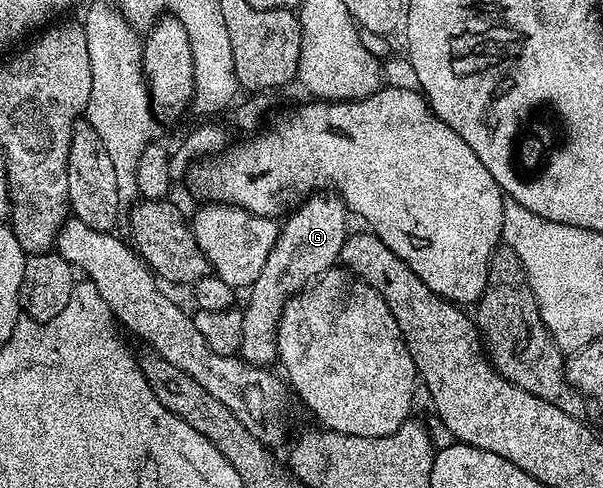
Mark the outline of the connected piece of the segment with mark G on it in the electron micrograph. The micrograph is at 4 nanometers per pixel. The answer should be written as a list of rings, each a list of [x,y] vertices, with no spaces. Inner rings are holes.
[[[316,192],[303,199],[286,215],[279,239],[261,268],[261,276],[249,287],[251,299],[242,307],[241,348],[243,361],[253,366],[270,367],[279,356],[279,322],[287,301],[303,293],[312,282],[323,277],[339,262],[341,248],[347,244],[349,207],[334,192]]]

